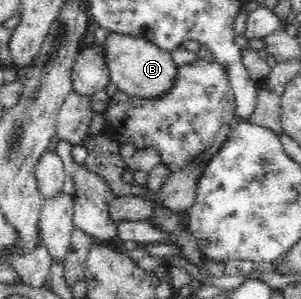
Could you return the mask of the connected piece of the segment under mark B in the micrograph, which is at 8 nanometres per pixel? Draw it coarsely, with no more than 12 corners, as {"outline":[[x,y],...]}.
{"outline":[[112,32],[103,43],[111,82],[143,99],[164,97],[179,66],[171,52]]}

